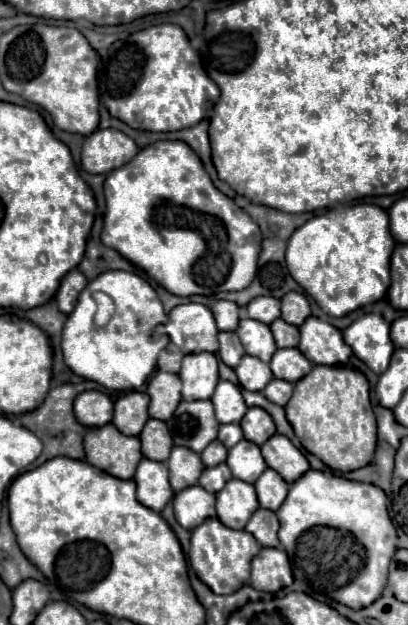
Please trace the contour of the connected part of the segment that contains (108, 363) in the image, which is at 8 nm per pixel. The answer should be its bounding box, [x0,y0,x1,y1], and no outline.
[62,271,168,391]

